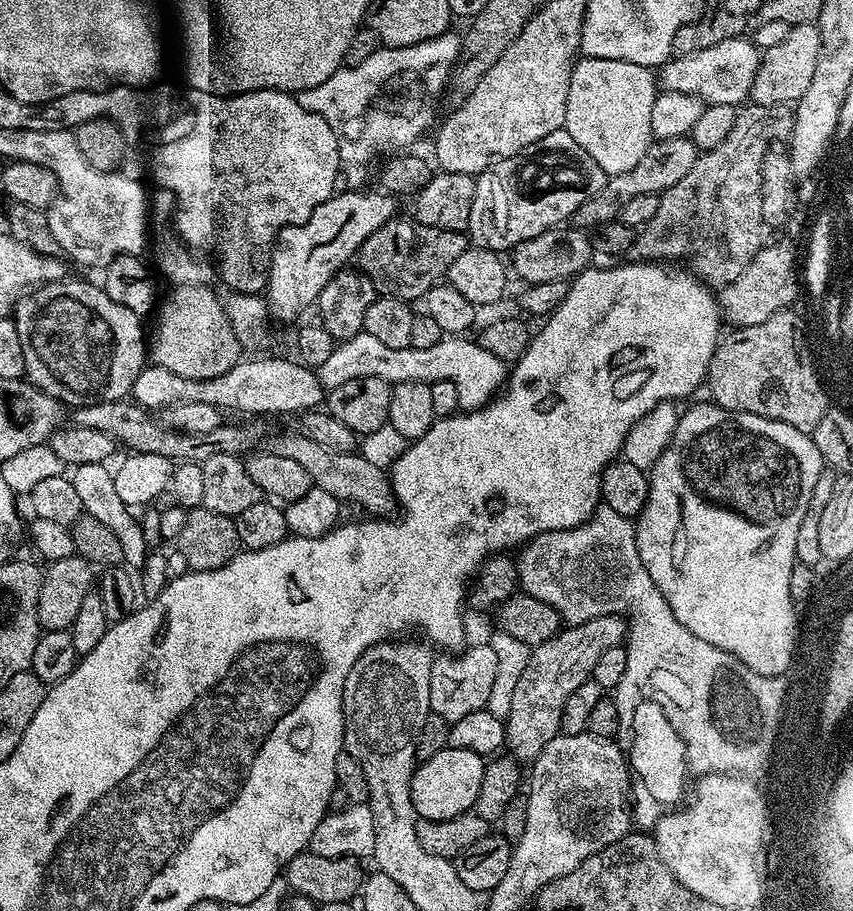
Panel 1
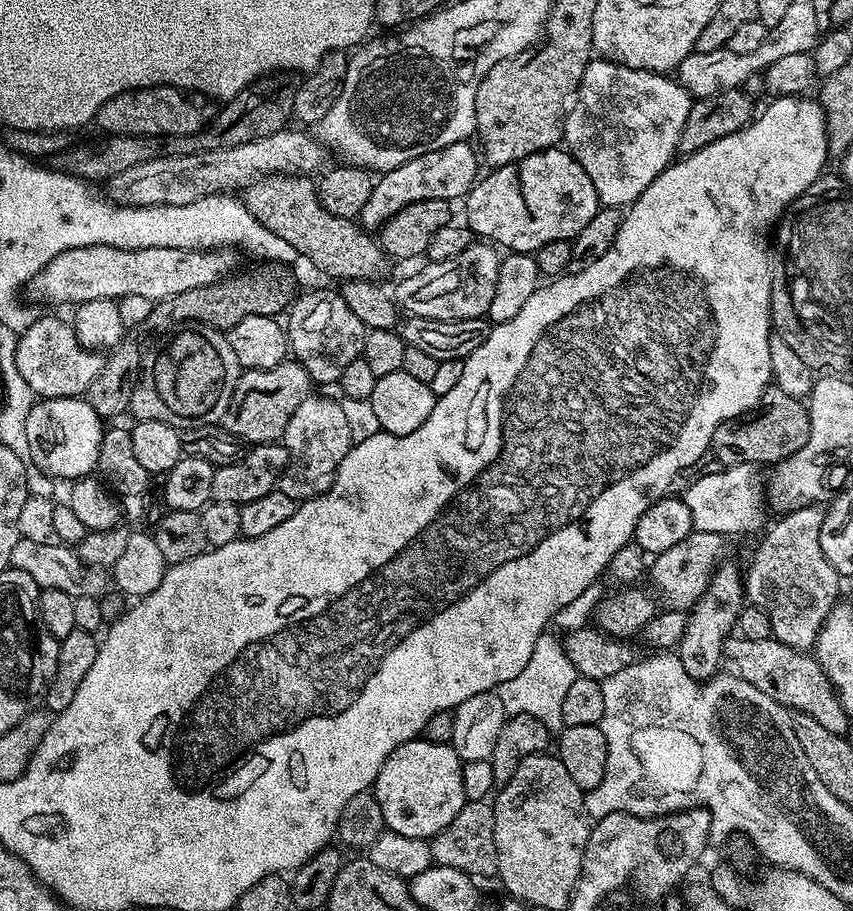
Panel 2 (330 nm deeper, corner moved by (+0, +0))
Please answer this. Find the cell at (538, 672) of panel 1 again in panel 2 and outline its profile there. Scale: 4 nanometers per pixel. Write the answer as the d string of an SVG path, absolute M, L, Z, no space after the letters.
M694 530L690 534L686 534L686 538L682 538L682 542L670 546L670 550L655 553L653 560L656 561L653 564L651 561L650 564L653 584L651 587L658 593L659 599L670 608L681 610L695 608L696 603L707 592L708 583L712 581L712 575L716 573L717 567L721 563L720 555L724 552L724 544L726 544L725 537Z

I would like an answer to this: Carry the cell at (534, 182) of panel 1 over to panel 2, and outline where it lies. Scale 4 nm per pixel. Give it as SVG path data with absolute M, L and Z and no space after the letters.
M560 146L512 164L501 164L491 171L489 176L481 175L468 192L466 224L477 237L495 242L508 252L535 254L546 242L571 241L602 207L586 170Z

